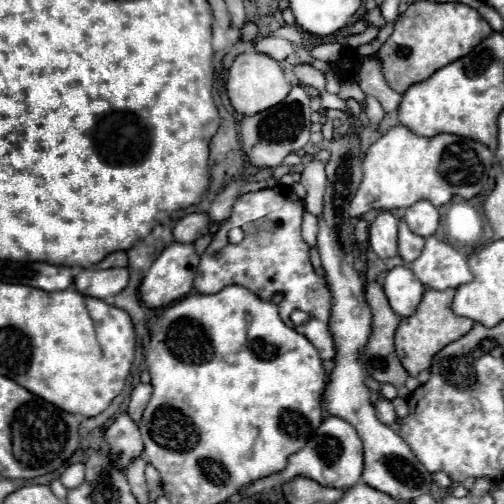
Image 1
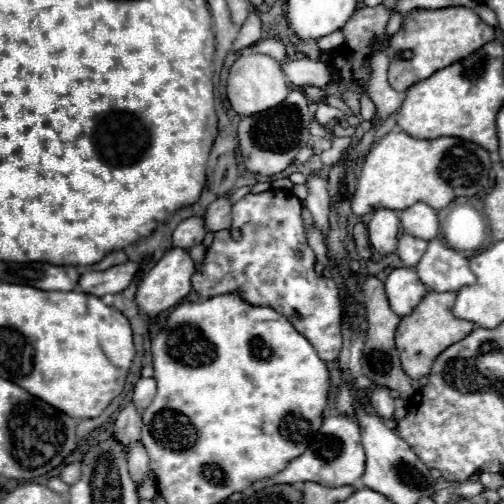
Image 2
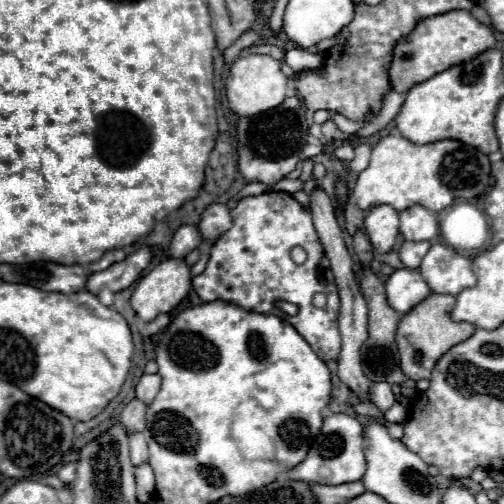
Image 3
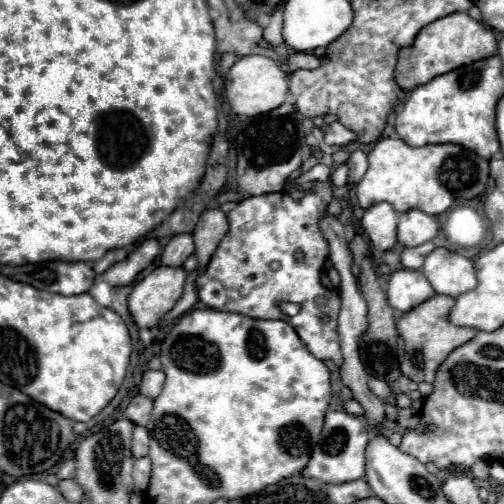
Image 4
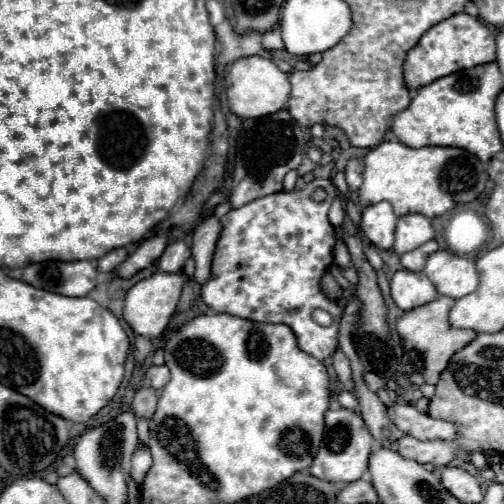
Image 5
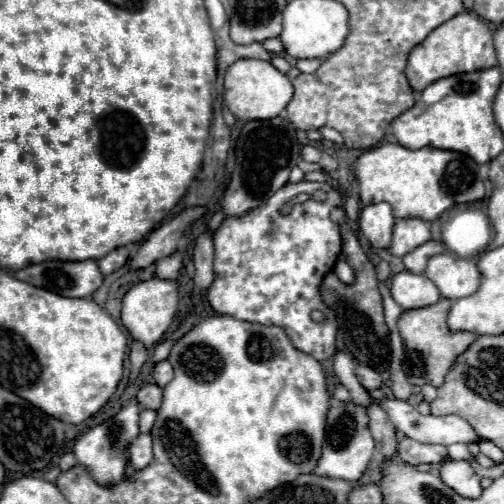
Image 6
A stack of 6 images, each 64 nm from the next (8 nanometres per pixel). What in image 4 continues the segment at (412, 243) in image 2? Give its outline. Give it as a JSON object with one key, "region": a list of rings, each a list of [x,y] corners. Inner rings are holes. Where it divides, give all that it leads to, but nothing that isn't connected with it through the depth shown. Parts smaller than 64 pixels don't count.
{"region":[[[424,242],[424,244],[414,246],[414,248],[404,248],[402,250],[402,256],[400,256],[404,268],[410,268],[410,270],[422,268],[424,256],[428,256],[428,252],[432,252],[432,248],[436,248],[434,242]]]}

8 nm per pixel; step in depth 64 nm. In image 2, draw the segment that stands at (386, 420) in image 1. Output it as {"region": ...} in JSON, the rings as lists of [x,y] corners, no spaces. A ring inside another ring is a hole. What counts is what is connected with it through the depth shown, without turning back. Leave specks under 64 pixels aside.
{"region":[[[374,388],[372,396],[370,396],[370,402],[372,402],[372,406],[374,406],[374,410],[376,410],[376,414],[380,418],[384,418],[384,420],[392,418],[392,414],[394,414],[394,400],[390,398],[390,392],[386,388]]]}

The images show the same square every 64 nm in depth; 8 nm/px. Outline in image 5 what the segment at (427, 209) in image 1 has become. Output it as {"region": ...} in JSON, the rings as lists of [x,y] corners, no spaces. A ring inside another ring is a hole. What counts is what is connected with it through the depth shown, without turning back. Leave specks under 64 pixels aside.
{"region":[[[406,214],[398,218],[396,226],[396,242],[394,242],[394,252],[404,254],[410,252],[424,242],[432,240],[436,234],[432,220],[422,216],[422,214]]]}

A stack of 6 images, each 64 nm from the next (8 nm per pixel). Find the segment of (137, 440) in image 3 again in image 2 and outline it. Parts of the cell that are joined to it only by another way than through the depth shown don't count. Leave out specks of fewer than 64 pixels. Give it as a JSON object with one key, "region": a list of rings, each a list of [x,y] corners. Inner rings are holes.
{"region":[[[134,442],[128,454],[128,472],[136,484],[136,488],[144,482],[144,474],[148,472],[148,454],[140,442]]]}

